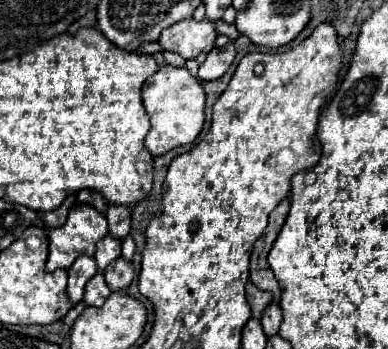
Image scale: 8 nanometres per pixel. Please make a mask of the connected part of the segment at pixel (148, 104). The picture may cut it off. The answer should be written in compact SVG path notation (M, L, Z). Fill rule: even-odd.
M164 65L160 71L148 77L146 83L142 85L142 103L152 123L150 133L146 135L146 141L144 141L152 157L160 157L176 147L194 143L204 127L206 93L202 83L196 77L192 77L188 69Z

